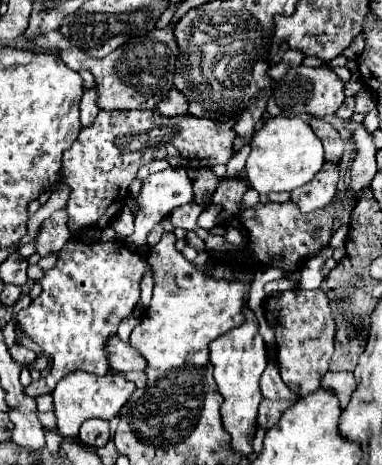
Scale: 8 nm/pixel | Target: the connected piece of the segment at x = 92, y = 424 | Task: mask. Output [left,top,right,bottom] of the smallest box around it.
[79,421,109,447]

